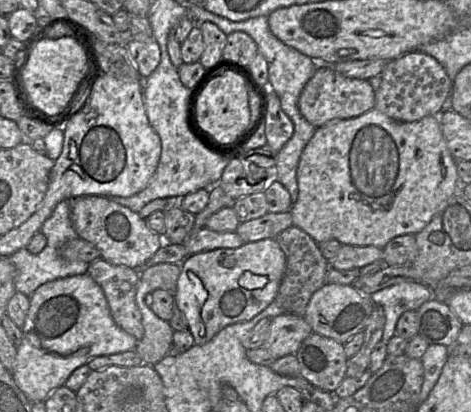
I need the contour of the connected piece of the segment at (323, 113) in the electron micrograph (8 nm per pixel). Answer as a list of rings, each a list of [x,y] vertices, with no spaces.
[[[317,63],[317,69],[304,86],[298,101],[302,116],[316,128],[334,119],[356,118],[374,107],[375,91],[368,80],[346,77],[327,63]]]

